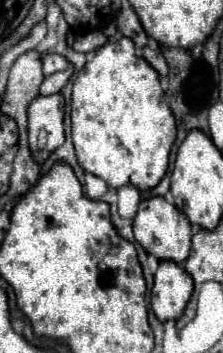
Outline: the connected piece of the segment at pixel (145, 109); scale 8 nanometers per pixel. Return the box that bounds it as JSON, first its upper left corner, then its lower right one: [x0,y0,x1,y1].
[71,37,177,189]

